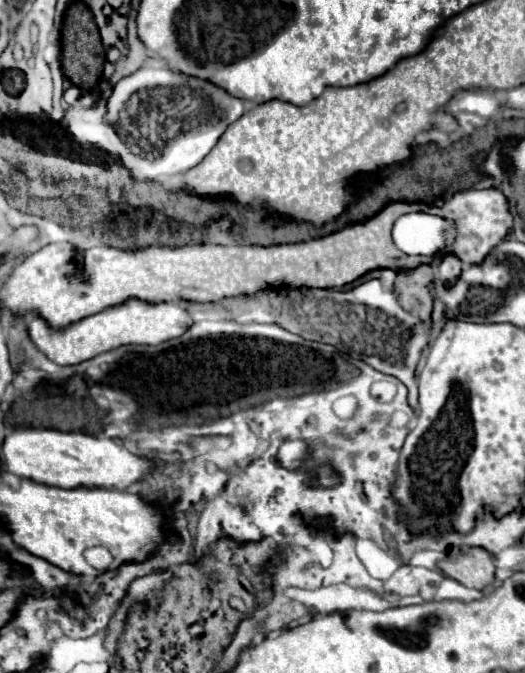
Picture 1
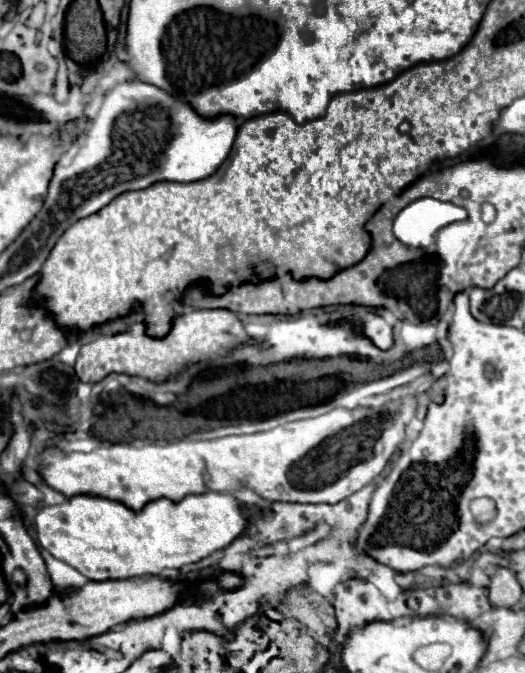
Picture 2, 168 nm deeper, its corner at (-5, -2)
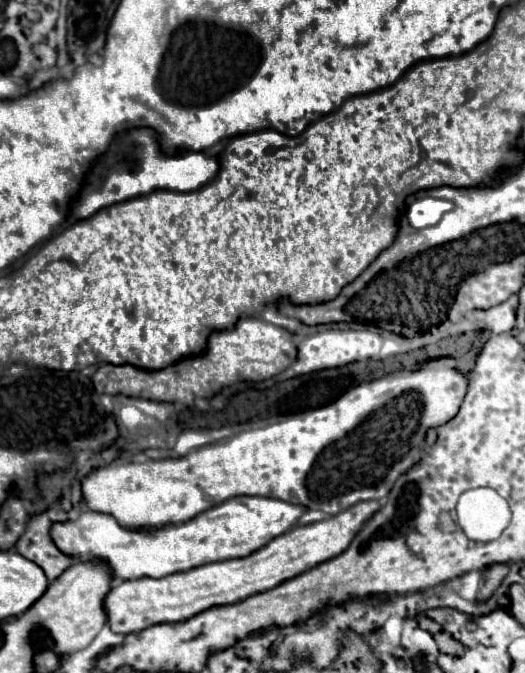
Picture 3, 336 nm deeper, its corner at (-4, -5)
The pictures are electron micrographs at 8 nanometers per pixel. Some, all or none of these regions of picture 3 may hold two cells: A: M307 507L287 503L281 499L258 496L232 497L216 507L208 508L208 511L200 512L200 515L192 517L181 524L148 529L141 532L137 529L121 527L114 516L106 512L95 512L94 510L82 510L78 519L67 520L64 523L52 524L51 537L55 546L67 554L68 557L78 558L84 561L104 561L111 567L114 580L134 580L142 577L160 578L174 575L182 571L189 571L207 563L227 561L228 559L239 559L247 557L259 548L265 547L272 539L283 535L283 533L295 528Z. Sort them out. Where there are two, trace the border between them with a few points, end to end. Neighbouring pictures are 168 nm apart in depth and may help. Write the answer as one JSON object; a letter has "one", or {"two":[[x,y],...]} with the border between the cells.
{"A":"one"}

